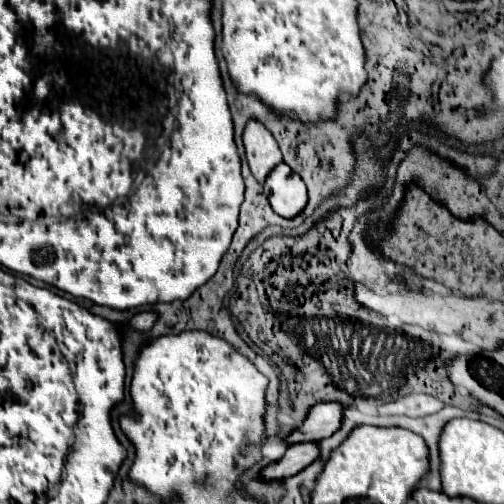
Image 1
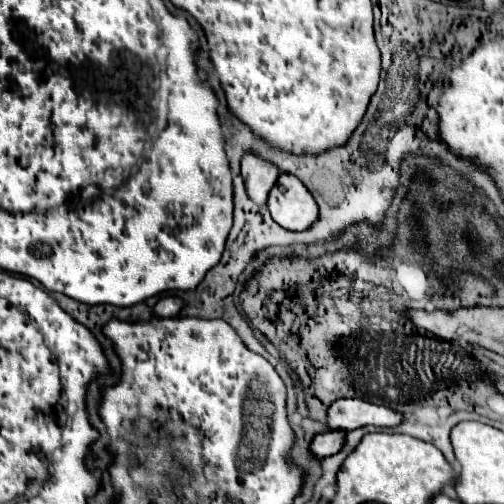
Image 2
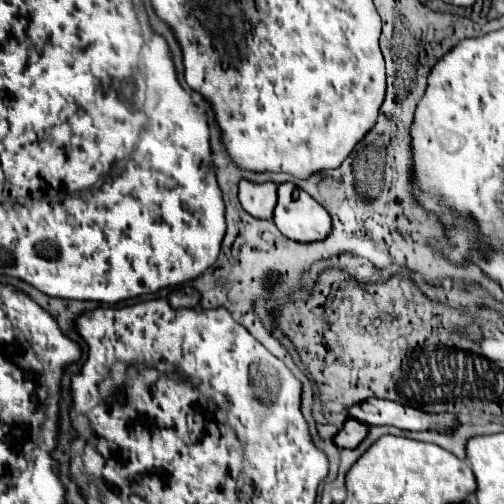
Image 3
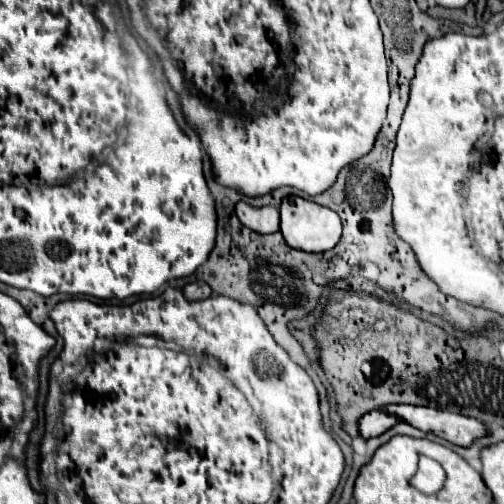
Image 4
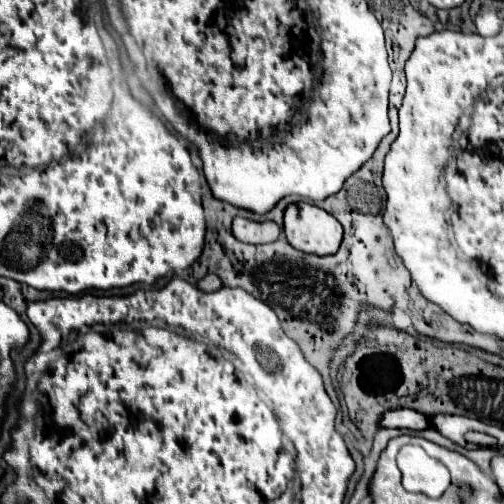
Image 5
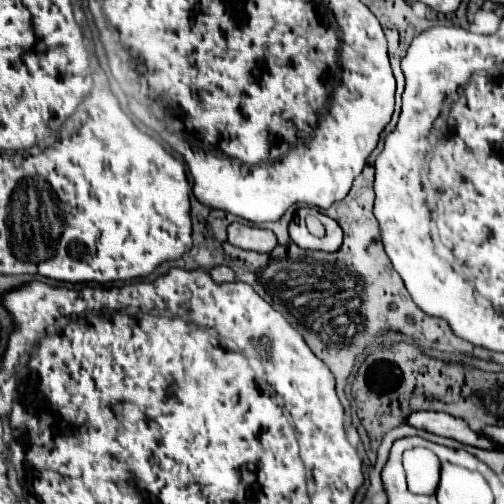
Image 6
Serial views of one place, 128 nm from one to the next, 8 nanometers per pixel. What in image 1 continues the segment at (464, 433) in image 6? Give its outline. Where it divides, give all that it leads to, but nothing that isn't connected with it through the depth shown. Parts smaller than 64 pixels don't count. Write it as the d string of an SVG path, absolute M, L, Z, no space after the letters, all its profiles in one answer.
M314 442L294 444L286 450L286 454L278 462L272 462L262 470L262 480L270 482L270 480L284 480L288 476L294 476L304 466L308 466L316 456L318 456L318 448Z

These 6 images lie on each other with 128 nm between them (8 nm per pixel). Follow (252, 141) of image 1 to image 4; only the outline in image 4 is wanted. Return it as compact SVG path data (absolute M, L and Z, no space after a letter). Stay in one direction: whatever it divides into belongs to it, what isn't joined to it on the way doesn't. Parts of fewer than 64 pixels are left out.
M240 200L236 204L236 216L240 218L240 222L256 232L276 232L280 228L280 216L278 216L278 208L274 206L264 206L264 208L256 208L244 200Z

